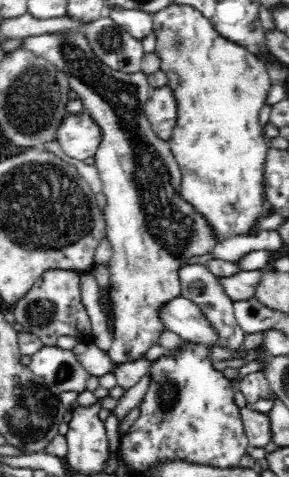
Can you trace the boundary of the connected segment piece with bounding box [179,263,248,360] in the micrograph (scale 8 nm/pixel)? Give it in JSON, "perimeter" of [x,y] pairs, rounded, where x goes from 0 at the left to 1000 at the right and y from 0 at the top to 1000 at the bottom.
{"perimeter":[[[637,556],[619,566],[619,583],[626,585],[626,618],[689,644],[720,679],[740,692],[754,692],[754,725],[761,730],[789,730],[810,738],[810,755],[837,755],[858,746],[858,734],[844,730],[844,692],[830,688],[810,648],[803,646],[806,629],[772,612],[768,597],[754,595],[754,585],[727,568],[720,558],[696,556]]]}

